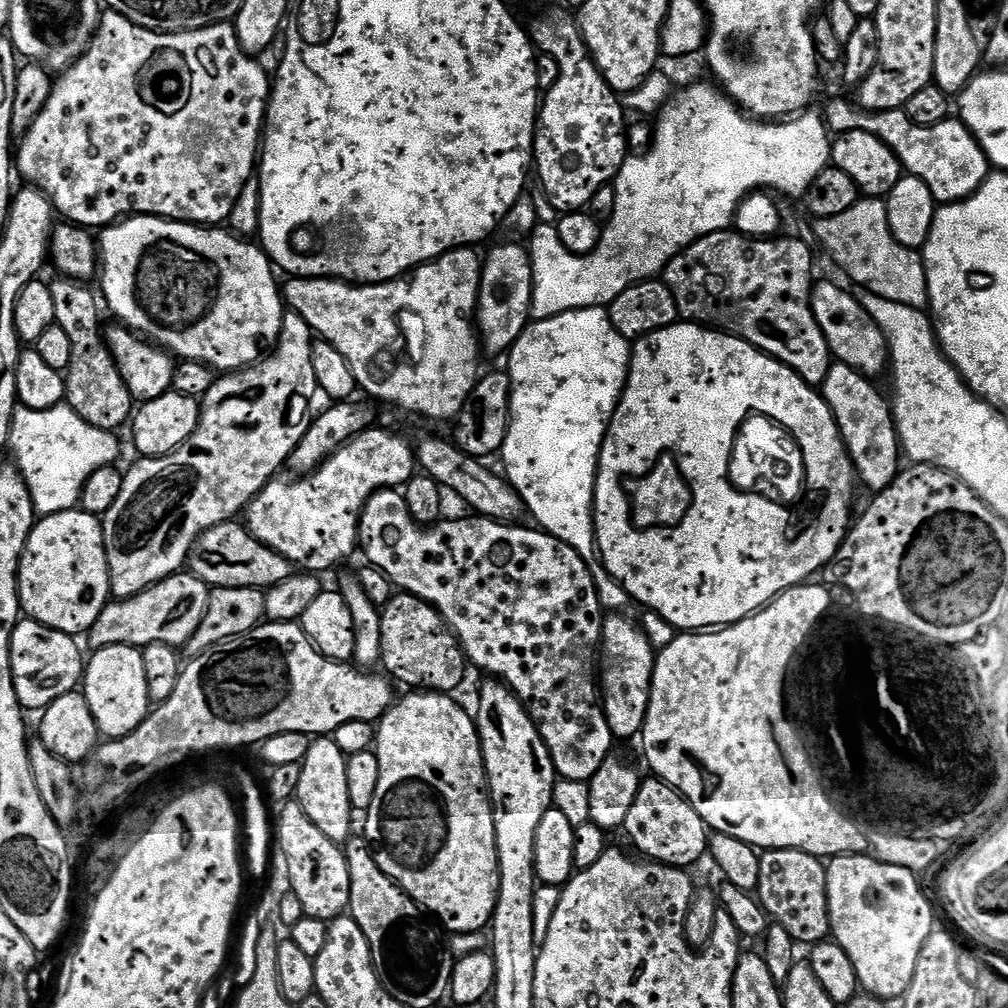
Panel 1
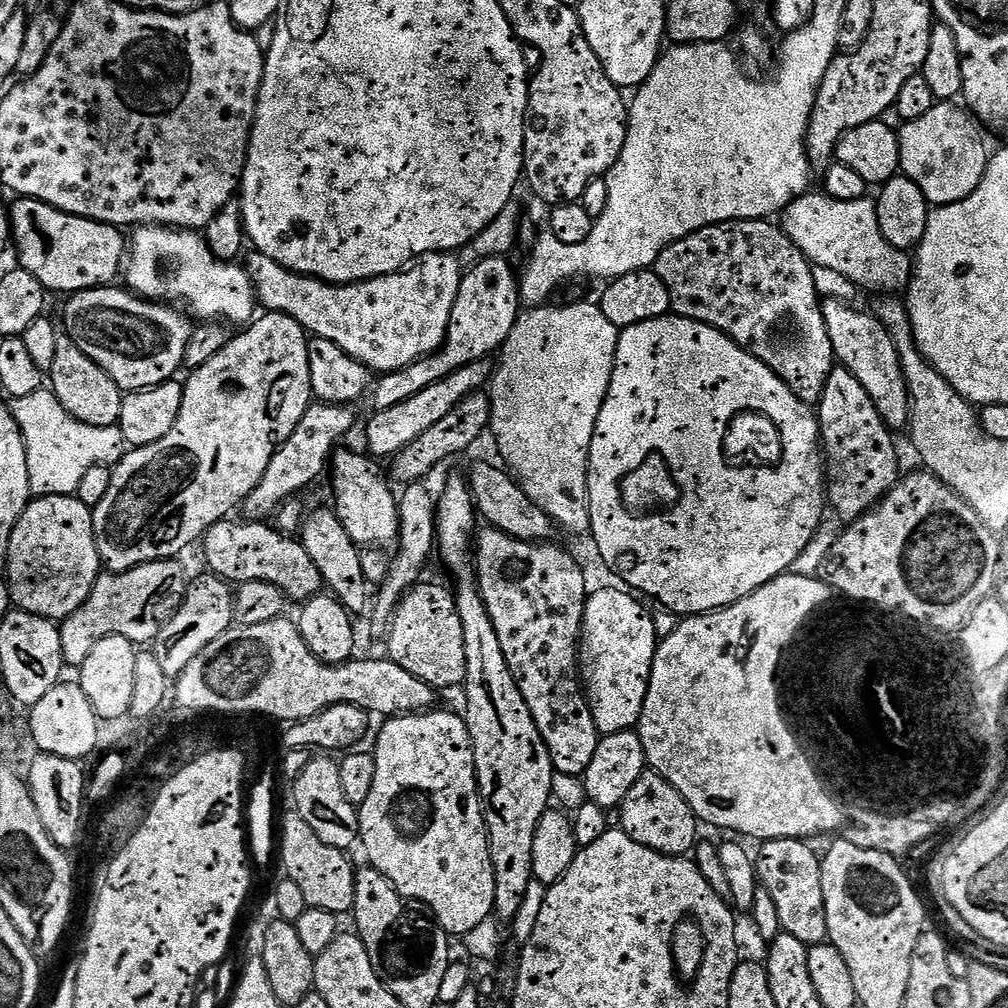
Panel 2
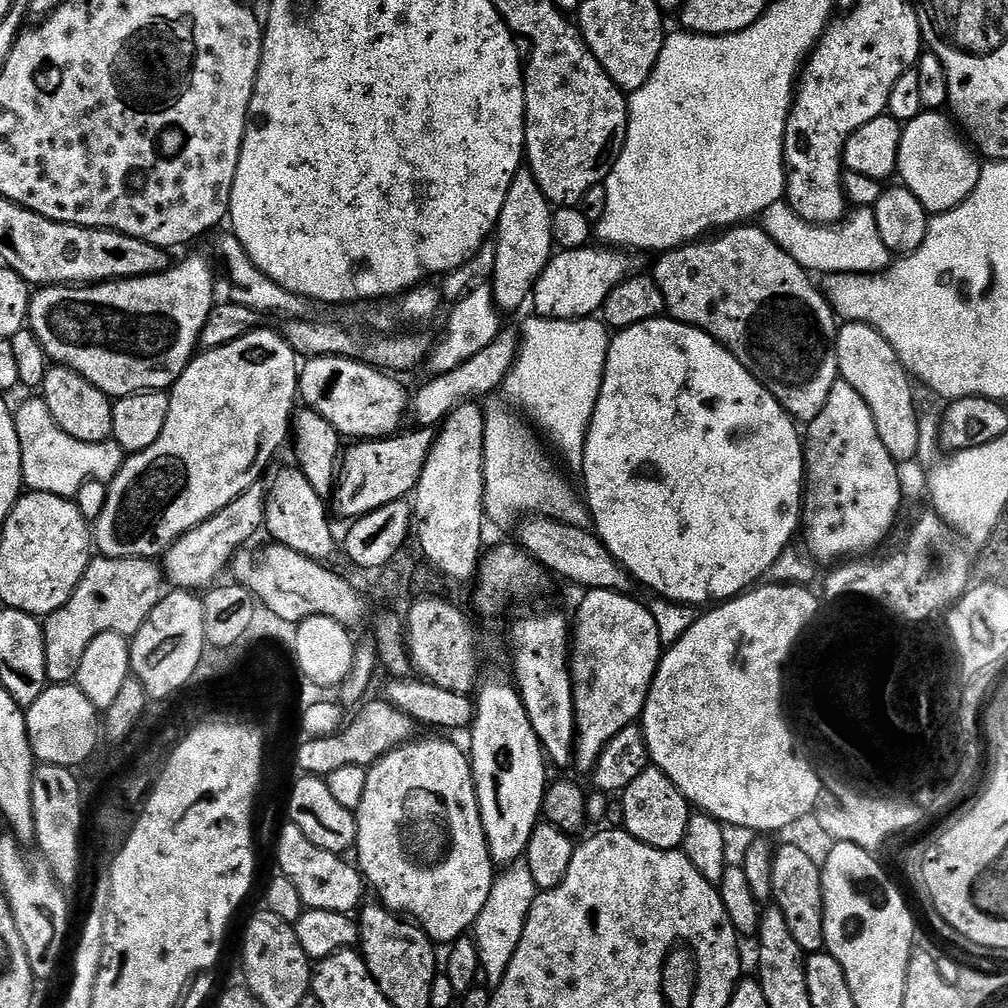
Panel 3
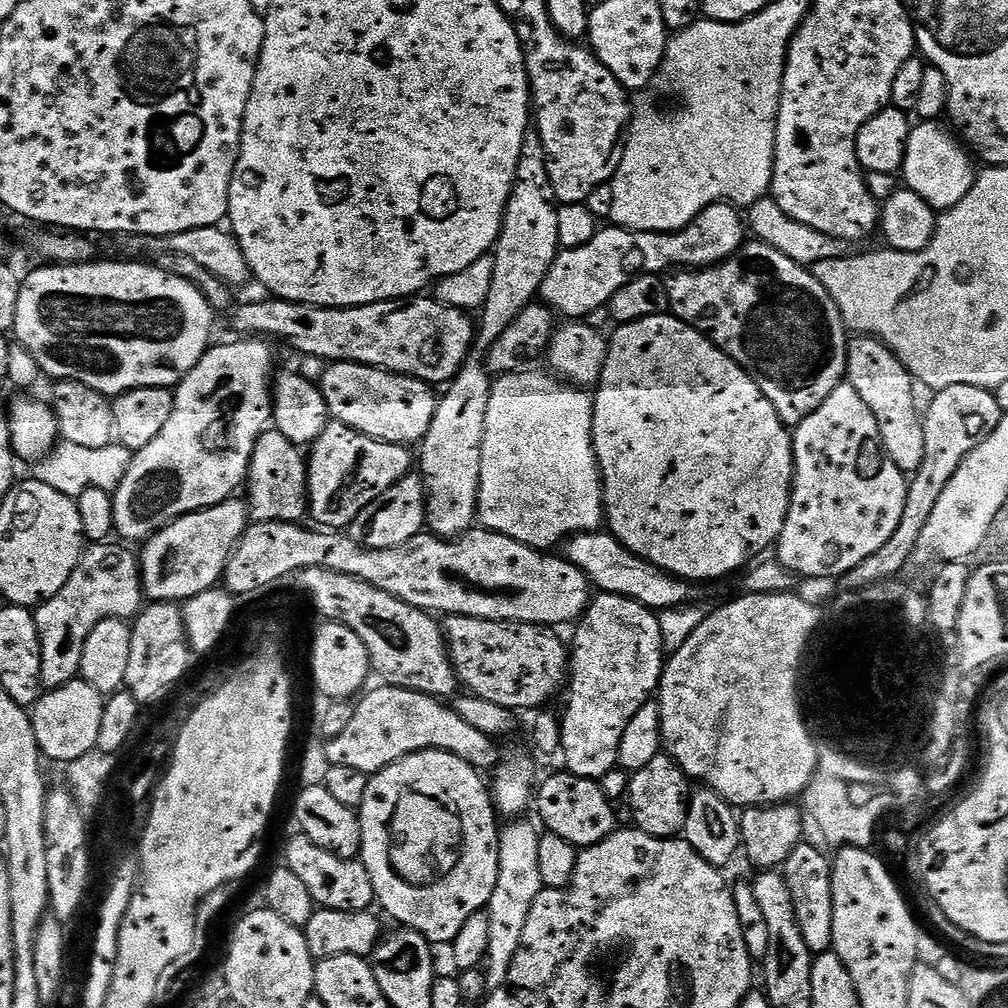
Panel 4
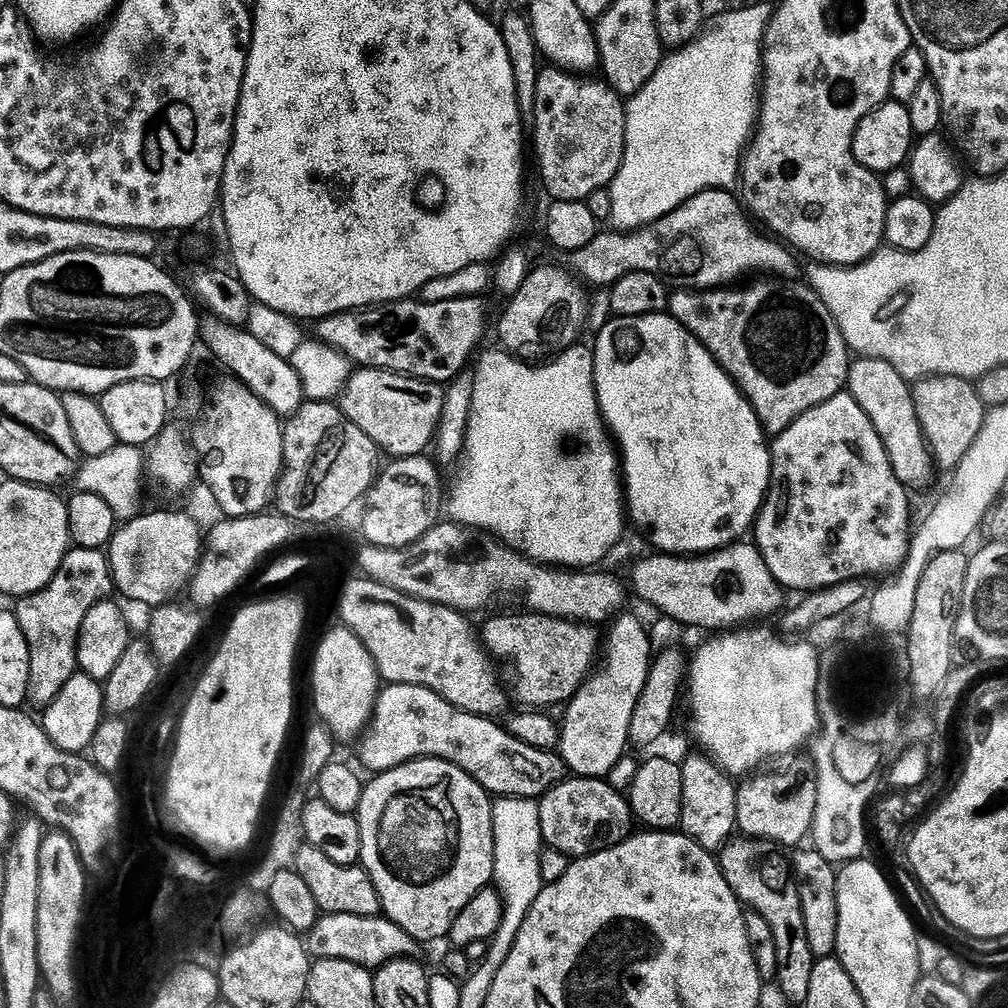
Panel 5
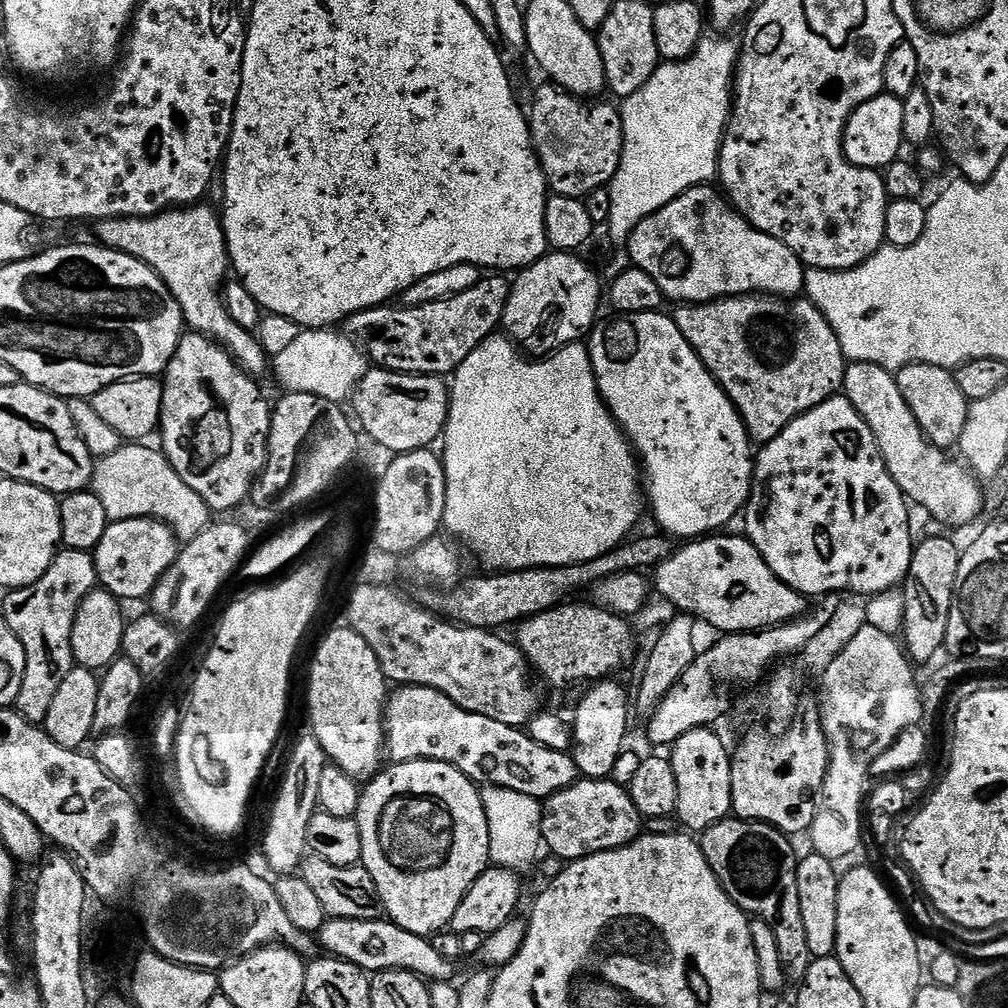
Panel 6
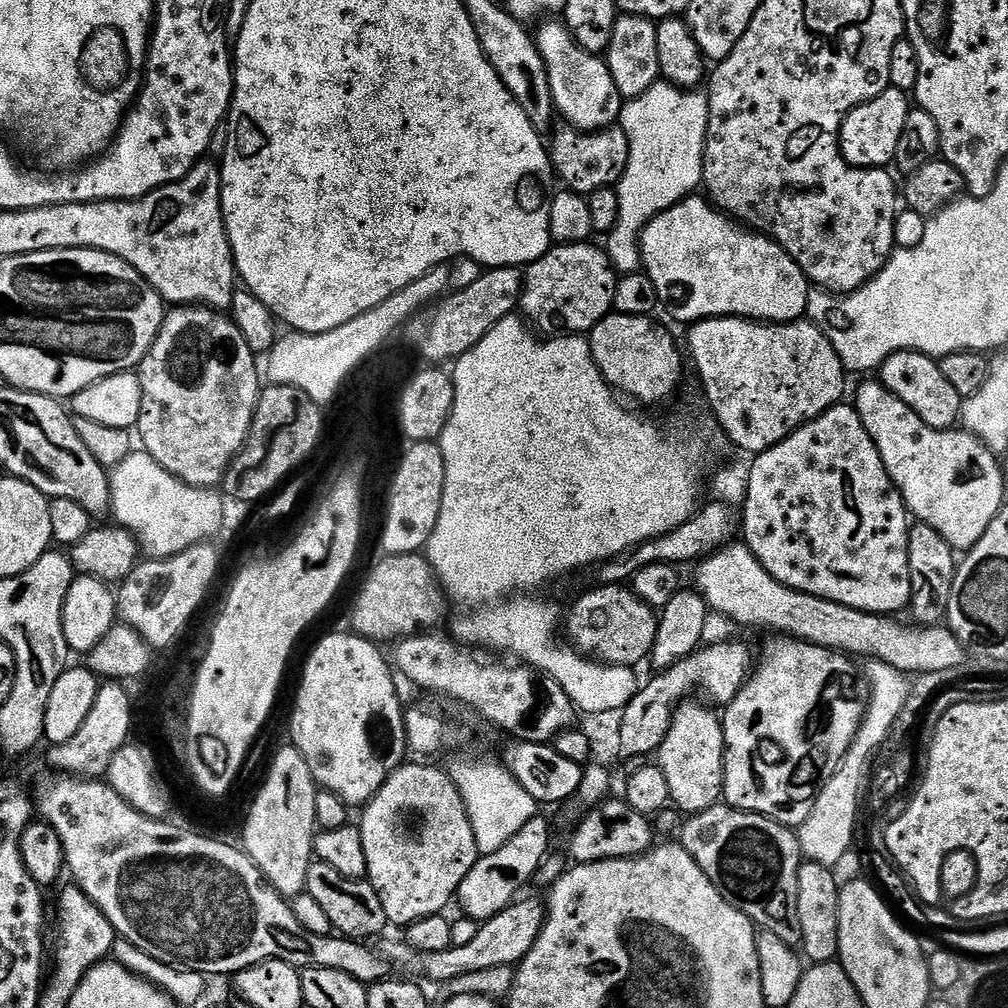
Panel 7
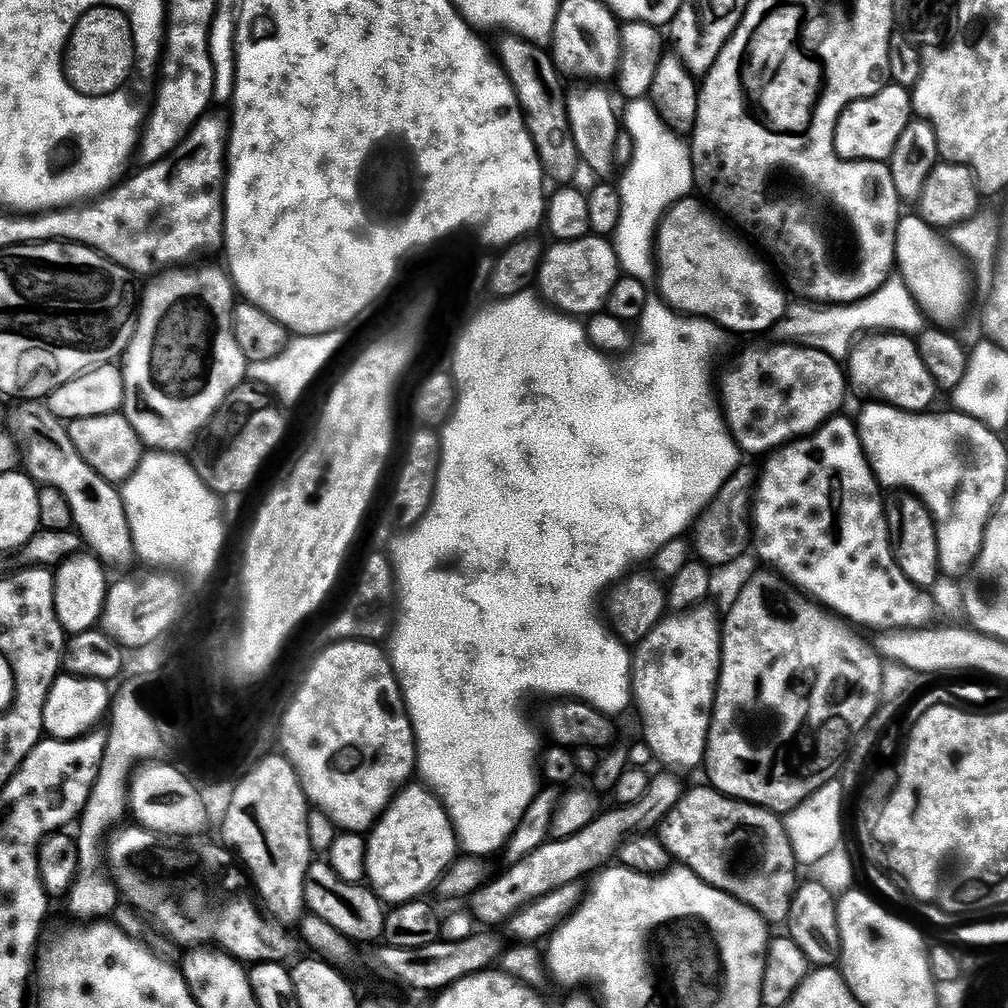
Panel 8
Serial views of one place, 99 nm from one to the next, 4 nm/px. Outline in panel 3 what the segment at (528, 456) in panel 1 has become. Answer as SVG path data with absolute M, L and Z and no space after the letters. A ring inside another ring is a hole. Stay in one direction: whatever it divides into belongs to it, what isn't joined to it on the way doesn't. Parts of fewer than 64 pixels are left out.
M596 318L531 319L524 324L524 336L522 332L518 340L516 361L504 379L502 392L508 395L507 403L523 413L546 440L548 435L547 443L553 449L556 447L570 463L583 465L588 427L604 381L610 329Z

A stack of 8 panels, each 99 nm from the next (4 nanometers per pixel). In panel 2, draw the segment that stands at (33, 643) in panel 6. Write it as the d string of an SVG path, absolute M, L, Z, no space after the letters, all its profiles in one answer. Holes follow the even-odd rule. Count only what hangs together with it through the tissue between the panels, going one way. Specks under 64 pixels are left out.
M176 558L159 560L129 572L101 574L94 582L90 598L59 625L65 665L72 670L81 668L86 658L90 658L90 650L94 650L102 638L117 636L137 646L151 645L156 635L176 617L189 590L190 580L184 577L180 562Z

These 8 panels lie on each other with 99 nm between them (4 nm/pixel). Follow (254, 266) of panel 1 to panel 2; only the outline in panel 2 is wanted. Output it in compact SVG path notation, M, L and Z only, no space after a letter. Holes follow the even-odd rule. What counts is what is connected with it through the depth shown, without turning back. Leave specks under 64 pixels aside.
M153 226L139 227L135 229L133 236L136 237L131 237L130 255L126 260L126 280L128 276L127 287L140 299L165 305L192 318L197 316L200 322L227 322L229 325L244 326L257 315L256 289L253 288L248 273L239 263L217 260L208 249L207 239L203 235L192 230L171 230Z

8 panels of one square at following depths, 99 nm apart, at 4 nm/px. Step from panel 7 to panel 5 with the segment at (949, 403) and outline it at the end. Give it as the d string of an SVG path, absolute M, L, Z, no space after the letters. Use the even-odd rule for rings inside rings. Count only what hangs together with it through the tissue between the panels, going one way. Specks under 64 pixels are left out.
M929 376L915 381L912 397L935 467L956 469L970 446L974 446L984 425L986 407L977 392L977 385L957 376Z

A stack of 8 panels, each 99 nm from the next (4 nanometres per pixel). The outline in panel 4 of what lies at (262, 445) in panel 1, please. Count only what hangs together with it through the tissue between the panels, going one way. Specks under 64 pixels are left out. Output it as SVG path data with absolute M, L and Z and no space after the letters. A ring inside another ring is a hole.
M236 338L233 344L209 347L194 370L190 370L180 381L174 392L172 413L170 418L166 418L166 426L162 426L158 438L154 438L150 446L133 455L112 497L114 532L117 537L121 536L121 541L144 542L180 516L214 507L227 500L239 484L241 487L247 481L256 443L273 423L270 378L267 378L273 375L272 352L264 344L267 343L260 338Z

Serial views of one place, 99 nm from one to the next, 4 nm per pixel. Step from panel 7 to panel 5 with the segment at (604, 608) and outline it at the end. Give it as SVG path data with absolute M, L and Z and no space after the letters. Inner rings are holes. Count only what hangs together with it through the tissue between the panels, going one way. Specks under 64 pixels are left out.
M516 610L513 616L492 616L484 624L482 644L489 657L505 660L516 677L511 695L521 700L528 710L551 710L555 704L567 705L593 671L592 662L598 658L598 642L591 627L575 620L559 620L556 616L538 616L534 612Z

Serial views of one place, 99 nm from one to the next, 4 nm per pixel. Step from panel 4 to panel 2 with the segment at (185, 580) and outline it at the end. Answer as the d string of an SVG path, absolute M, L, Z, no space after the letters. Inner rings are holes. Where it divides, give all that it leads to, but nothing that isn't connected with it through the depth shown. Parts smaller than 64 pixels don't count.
M319 402L309 405L306 414L298 422L294 433L287 442L272 456L266 474L258 486L251 491L244 503L249 521L267 521L290 496L310 485L318 479L323 470L327 469L332 453L337 449L337 444L354 426L356 418L351 407L345 405L322 404Z

